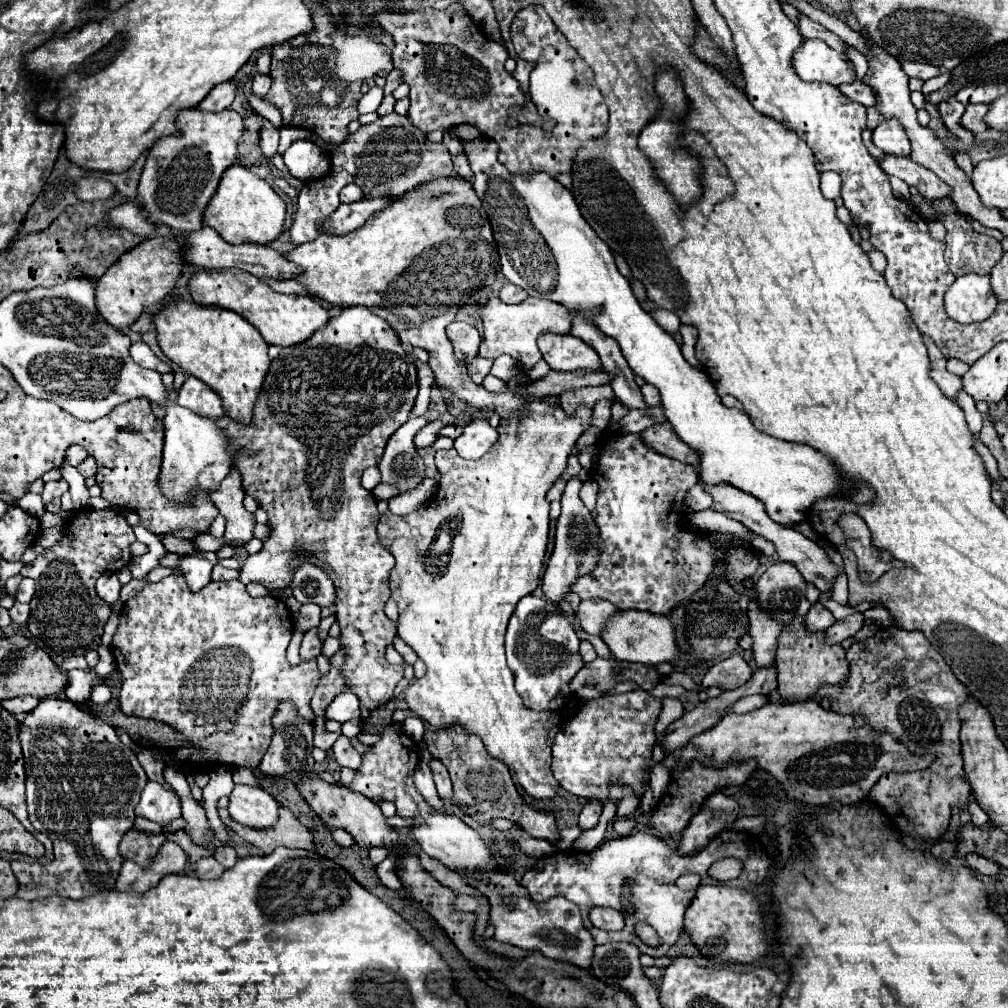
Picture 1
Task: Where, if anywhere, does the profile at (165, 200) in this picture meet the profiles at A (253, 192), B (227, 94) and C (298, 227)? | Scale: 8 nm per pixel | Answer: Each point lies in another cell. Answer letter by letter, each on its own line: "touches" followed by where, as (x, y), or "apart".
A: touches (215, 191)
B: touches (212, 111)
C: apart

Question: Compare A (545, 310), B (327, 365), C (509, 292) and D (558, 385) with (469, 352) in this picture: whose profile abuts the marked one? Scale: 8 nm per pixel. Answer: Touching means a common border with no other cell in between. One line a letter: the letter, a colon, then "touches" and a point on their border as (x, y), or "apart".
A: touches (479, 345)
B: apart
C: apart
D: apart

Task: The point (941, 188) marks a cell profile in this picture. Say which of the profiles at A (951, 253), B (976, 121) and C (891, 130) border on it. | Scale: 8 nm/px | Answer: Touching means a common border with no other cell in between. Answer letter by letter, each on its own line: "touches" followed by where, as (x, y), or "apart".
A: touches (940, 198)
B: apart
C: touches (897, 155)

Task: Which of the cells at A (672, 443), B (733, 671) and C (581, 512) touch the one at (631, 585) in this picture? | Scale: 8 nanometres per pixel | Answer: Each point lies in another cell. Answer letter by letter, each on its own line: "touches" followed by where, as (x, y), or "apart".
A: touches (665, 454)
B: apart
C: touches (599, 555)

